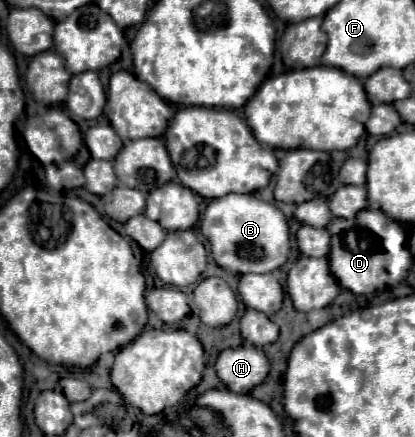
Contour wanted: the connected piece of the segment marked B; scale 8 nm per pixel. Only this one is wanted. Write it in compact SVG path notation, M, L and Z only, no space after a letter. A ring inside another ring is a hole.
M226 194L210 200L200 222L202 234L212 244L212 258L218 266L234 272L266 274L280 268L290 254L290 230L286 216L275 204L260 200L254 194Z

